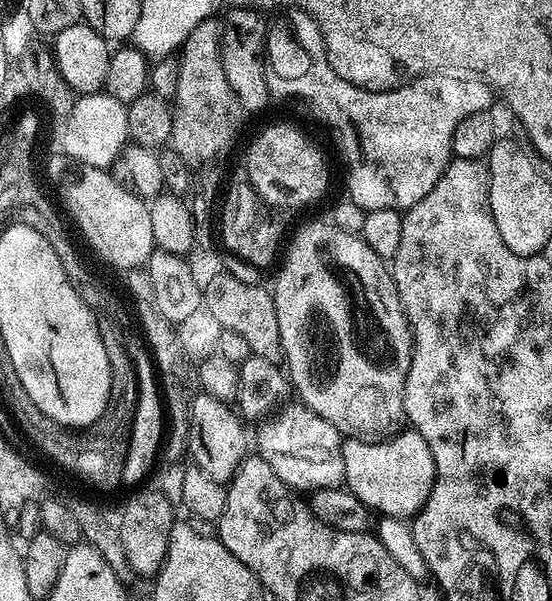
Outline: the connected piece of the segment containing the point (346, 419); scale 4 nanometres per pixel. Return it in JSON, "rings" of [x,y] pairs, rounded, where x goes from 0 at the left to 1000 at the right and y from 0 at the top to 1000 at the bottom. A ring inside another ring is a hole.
{"rings":[[[563,366],[549,371],[549,376],[536,384],[534,396],[525,398],[518,411],[527,418],[527,429],[522,434],[518,453],[513,454],[511,468],[505,469],[502,516],[505,519],[505,536],[511,542],[509,577],[513,579],[513,601],[516,602],[518,619],[524,622],[525,639],[531,647],[534,644],[536,651],[542,652],[540,666],[547,672],[558,674],[574,691],[582,691],[582,697],[603,704],[603,710],[627,719],[630,714],[636,719],[630,722],[656,722],[650,720],[656,714],[672,714],[678,710],[679,700],[688,699],[685,725],[694,730],[710,725],[725,712],[725,696],[708,692],[730,679],[730,646],[745,609],[748,549],[737,539],[737,521],[730,514],[726,498],[719,491],[719,478],[716,476],[716,466],[708,461],[703,436],[692,434],[683,424],[683,418],[676,418],[676,411],[668,411],[668,404],[661,404],[652,389],[618,384],[618,378],[609,374],[601,374],[596,381],[591,376],[572,376]],[[665,679],[672,679],[674,696],[665,694],[663,684],[658,682]]]}

